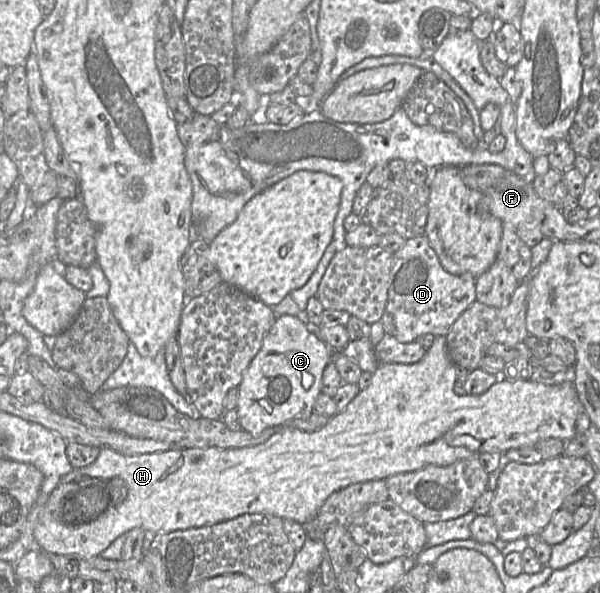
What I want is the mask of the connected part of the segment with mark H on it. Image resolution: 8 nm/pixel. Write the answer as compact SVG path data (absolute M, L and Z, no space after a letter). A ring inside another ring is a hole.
M440 335L436 336L424 357L416 363L379 364L375 372L372 373L370 385L361 390L342 411L332 416L321 429L316 431L302 431L296 427L285 426L272 434L265 442L242 448L171 448L165 451L138 455L125 455L109 448L100 448L99 455L93 463L84 467L73 468L61 478L50 494L34 529L35 547L46 553L79 556L89 559L99 556L117 537L123 533L128 533L136 527L155 533L168 533L176 530L214 525L245 513L268 513L282 519L291 519L304 525L316 518L322 504L333 492L351 484L387 479L394 474L415 471L427 465L447 466L457 460L478 458L479 455L485 452L504 453L509 449L529 446L547 438L569 441L576 436L576 419L583 410L583 406L571 379L566 379L560 384L555 385L530 379L510 382L505 379L501 372L496 374L496 383L486 392L480 395L465 394L459 396L454 392L456 372L457 367L448 355L446 336Z

